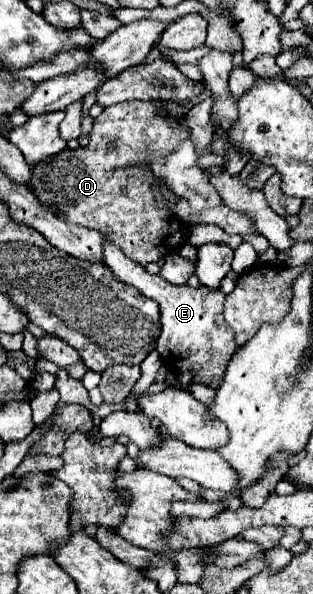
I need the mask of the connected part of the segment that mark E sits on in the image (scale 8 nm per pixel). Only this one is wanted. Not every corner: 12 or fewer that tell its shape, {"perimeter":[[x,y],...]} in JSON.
{"perimeter":[[105,239],[105,263],[161,307],[171,373],[221,385],[237,343],[221,289],[171,285]]}

